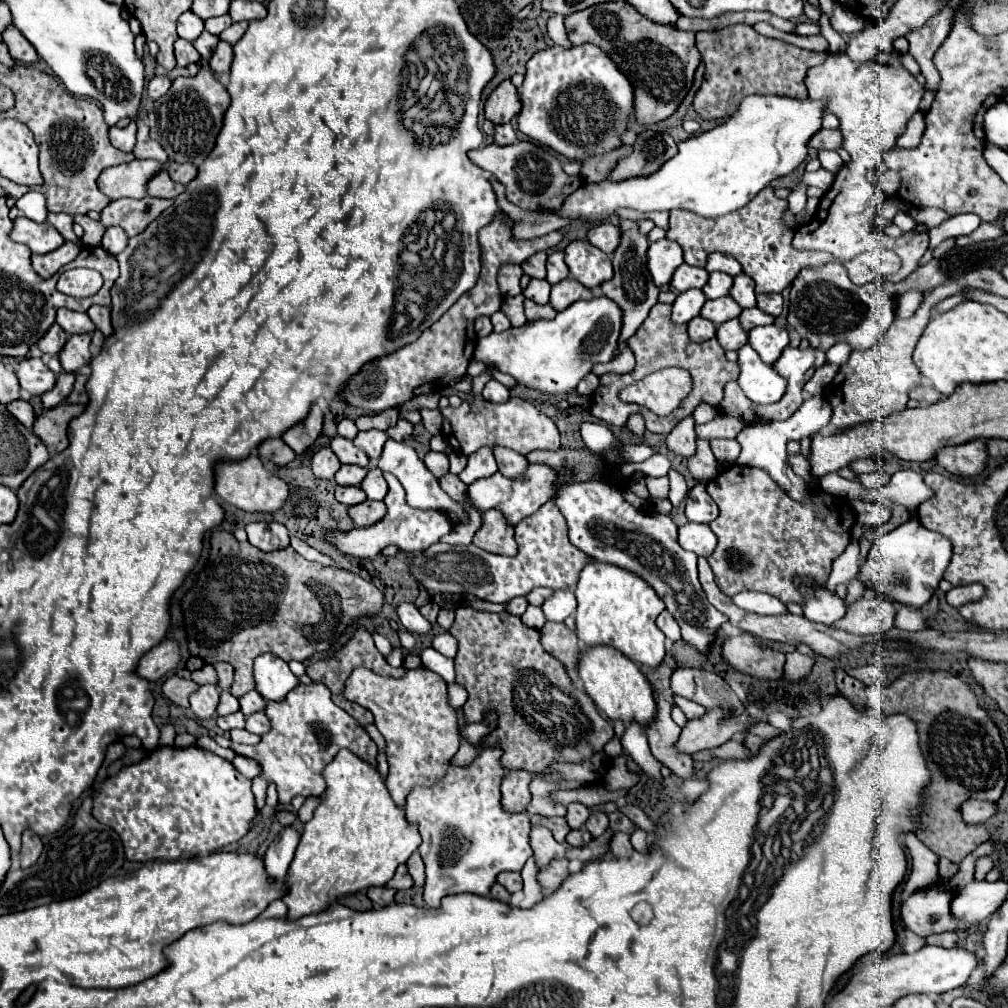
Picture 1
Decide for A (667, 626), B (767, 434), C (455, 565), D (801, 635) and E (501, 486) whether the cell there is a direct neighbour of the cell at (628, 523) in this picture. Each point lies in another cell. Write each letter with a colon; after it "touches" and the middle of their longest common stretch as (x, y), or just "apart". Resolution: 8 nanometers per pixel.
A: touches (675, 620)
B: apart
C: touches (560, 510)
D: touches (706, 595)
E: touches (554, 490)

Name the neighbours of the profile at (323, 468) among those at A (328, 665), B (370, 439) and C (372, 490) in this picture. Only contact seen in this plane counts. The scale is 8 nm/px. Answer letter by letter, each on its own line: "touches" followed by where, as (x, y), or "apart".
A: apart
B: apart
C: apart

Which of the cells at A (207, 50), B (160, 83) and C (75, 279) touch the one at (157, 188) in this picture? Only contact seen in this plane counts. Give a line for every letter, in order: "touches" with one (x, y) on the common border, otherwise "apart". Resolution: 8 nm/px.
A: apart
B: apart
C: apart

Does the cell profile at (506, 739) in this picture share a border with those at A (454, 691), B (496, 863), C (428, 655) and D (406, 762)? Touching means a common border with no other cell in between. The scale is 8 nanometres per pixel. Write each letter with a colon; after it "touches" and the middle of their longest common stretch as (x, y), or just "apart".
A: touches (465, 691)
B: touches (479, 754)
C: touches (454, 670)
D: touches (456, 751)

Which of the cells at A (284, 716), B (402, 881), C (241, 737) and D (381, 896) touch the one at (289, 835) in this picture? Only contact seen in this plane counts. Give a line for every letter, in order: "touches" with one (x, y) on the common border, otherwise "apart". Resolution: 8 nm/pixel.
A: touches (337, 754)
B: touches (394, 872)
C: apart
D: touches (375, 886)

